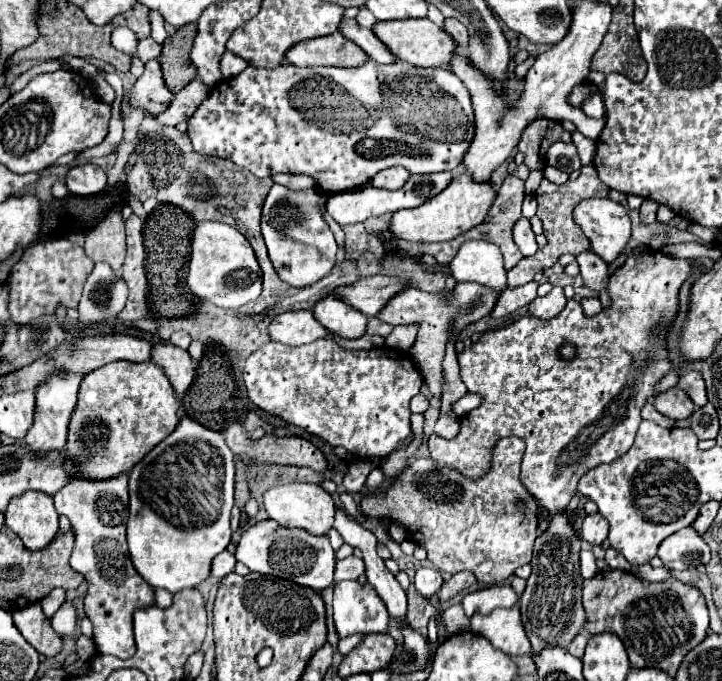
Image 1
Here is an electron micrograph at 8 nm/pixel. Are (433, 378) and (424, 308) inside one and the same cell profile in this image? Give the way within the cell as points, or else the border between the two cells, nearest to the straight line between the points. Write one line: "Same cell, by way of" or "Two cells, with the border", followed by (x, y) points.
Same cell, by way of (440, 326)

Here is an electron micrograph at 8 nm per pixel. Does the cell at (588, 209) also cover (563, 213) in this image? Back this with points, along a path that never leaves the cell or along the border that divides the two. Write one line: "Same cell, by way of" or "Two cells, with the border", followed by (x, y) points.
Two cells, with the border (590, 249), (589, 239), (581, 230), (581, 227), (574, 221), (575, 208), (578, 206), (578, 203), (581, 203), (583, 200), (589, 198), (608, 197)

